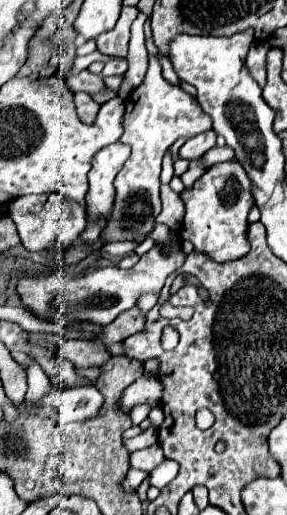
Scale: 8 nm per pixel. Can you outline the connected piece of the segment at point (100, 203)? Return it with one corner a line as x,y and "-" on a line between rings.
120,141
114,145
108,145
96,153
92,159
92,171
88,173
88,193
86,193
86,217
88,225
84,235
80,235
80,241
84,245
92,245
100,233
102,227
94,223
94,219
106,219
112,203
114,203
114,179
118,171
122,169
122,163
126,163
130,155
130,147
122,145

